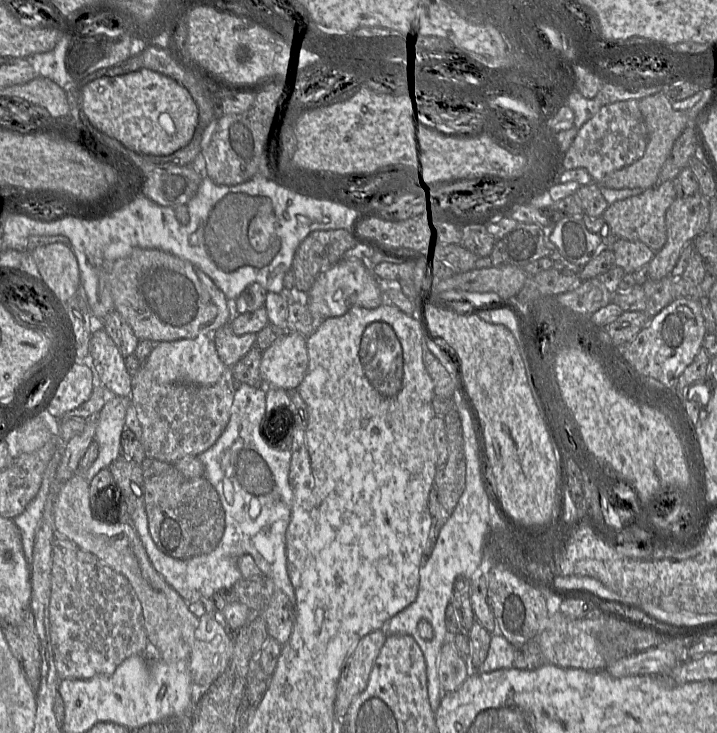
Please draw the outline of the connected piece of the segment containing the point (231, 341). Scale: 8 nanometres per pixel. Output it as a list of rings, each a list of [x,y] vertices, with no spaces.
[[[230,323],[225,324],[213,334],[217,354],[227,368],[242,359],[256,343],[257,334],[236,335]]]

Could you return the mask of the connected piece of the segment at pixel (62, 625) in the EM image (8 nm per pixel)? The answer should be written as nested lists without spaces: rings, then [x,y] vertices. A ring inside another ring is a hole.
[[[56,536],[52,548],[50,626],[59,680],[111,675],[125,659],[150,649],[141,604],[129,581],[62,536]]]

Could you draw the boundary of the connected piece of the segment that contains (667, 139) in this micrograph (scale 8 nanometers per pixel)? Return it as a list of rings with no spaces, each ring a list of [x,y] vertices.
[[[663,92],[639,100],[639,109],[647,130],[647,146],[643,156],[634,163],[608,173],[599,184],[610,189],[648,189],[655,185],[658,174],[669,157],[676,139],[688,126],[687,111],[674,110]]]

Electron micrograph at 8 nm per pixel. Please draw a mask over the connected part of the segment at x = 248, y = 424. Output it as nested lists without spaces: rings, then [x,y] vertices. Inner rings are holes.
[[[238,384],[226,429],[213,446],[197,456],[204,465],[204,477],[217,491],[225,512],[226,524],[222,532],[222,539],[211,553],[190,559],[176,559],[168,556],[159,550],[150,536],[146,510],[136,510],[130,515],[130,522],[138,534],[152,566],[164,581],[188,603],[200,598],[212,598],[218,590],[230,588],[241,580],[242,575],[238,569],[237,560],[242,555],[251,555],[262,574],[273,581],[275,588],[282,591],[293,605],[296,603],[295,590],[287,569],[286,552],[286,530],[290,522],[294,498],[289,483],[292,452],[289,448],[278,448],[278,442],[275,443],[278,438],[274,437],[275,433],[270,433],[272,421],[273,416],[271,419],[266,418],[265,387]]]

